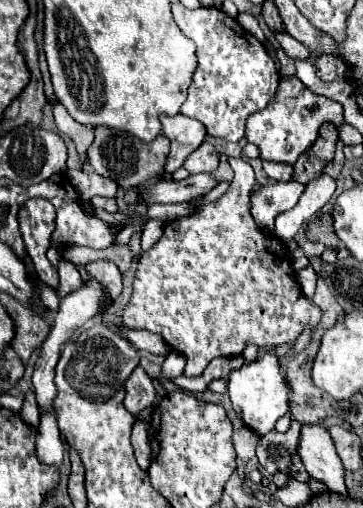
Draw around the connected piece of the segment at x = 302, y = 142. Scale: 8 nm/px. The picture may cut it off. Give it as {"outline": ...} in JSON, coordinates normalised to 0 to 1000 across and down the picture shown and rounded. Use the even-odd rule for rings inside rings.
{"outline":[[[771,150],[760,197],[738,205],[727,220],[705,220],[678,236],[678,276],[716,291],[722,315],[810,323],[826,303],[860,291],[876,272],[882,248],[898,240],[920,248],[937,248],[948,240],[942,205],[865,185],[821,157],[821,150]]]}

